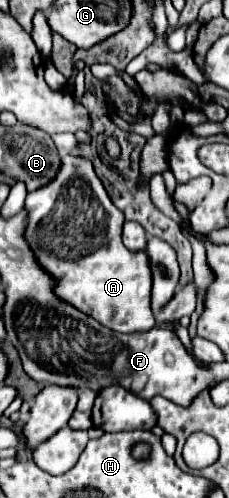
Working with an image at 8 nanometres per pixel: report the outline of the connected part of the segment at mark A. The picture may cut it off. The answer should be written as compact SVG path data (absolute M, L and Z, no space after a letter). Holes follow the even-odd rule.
M62 156L58 178L26 196L26 230L24 238L34 252L36 262L58 278L54 294L92 316L114 332L148 332L156 326L150 310L152 274L146 252L130 252L122 244L122 212L114 208L92 162L78 156ZM60 198L62 198L62 232L60 232ZM66 234L88 234L88 242L64 238Z

